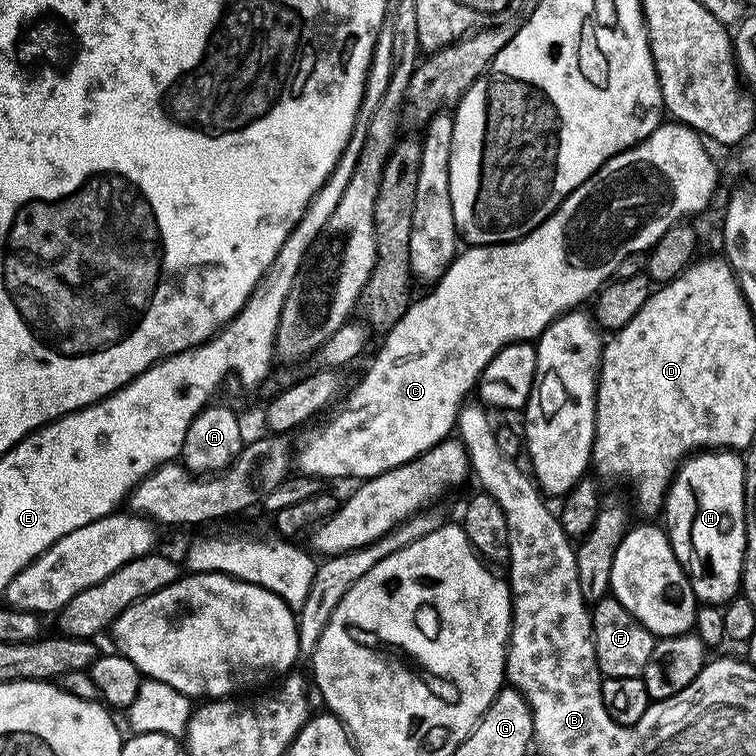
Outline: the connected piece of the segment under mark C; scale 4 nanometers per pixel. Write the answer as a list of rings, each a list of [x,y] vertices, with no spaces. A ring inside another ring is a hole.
[[[664,122],[659,128],[655,128],[641,144],[635,144],[632,148],[627,148],[625,152],[620,152],[616,156],[610,157],[598,171],[582,186],[575,188],[564,201],[549,214],[541,224],[530,234],[526,234],[521,240],[512,240],[508,244],[477,244],[465,247],[452,259],[452,264],[439,280],[431,285],[432,292],[428,292],[424,297],[413,299],[409,304],[406,314],[398,318],[398,322],[393,328],[387,329],[384,345],[376,352],[376,357],[372,360],[372,365],[368,368],[368,373],[357,382],[352,393],[348,397],[343,397],[344,405],[325,422],[321,428],[316,428],[313,432],[305,431],[304,437],[300,440],[300,449],[295,449],[294,464],[303,475],[323,478],[325,481],[332,480],[335,476],[357,476],[357,481],[363,482],[371,477],[380,476],[386,470],[397,468],[403,464],[409,464],[414,458],[418,458],[426,450],[430,450],[435,444],[442,440],[449,439],[450,433],[456,427],[456,417],[459,415],[462,405],[465,403],[468,391],[477,387],[480,376],[484,373],[484,367],[491,362],[494,354],[498,354],[507,344],[518,344],[521,342],[532,342],[540,337],[549,326],[555,322],[556,317],[563,316],[565,312],[579,309],[584,299],[595,297],[596,293],[616,276],[618,266],[622,258],[630,258],[630,254],[635,252],[647,253],[649,248],[670,230],[670,226],[687,221],[688,216],[695,212],[700,212],[712,200],[712,195],[716,192],[716,164],[712,161],[712,156],[708,153],[709,145],[705,143],[699,132],[695,132],[687,124],[679,122]]]

